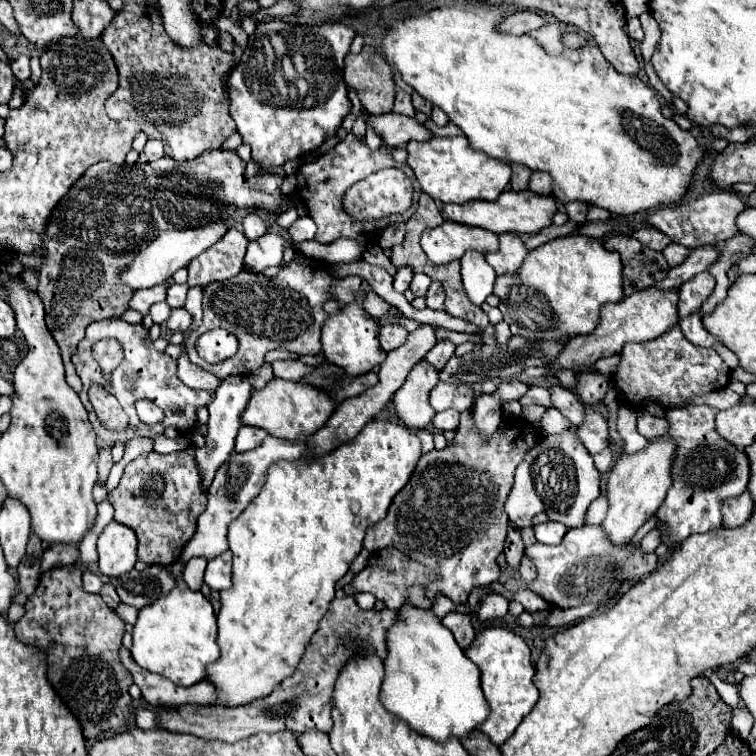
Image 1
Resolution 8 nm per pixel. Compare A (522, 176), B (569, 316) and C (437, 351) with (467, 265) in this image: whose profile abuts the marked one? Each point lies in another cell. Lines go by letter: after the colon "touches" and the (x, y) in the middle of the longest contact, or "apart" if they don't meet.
A: apart
B: touches (494, 283)
C: apart

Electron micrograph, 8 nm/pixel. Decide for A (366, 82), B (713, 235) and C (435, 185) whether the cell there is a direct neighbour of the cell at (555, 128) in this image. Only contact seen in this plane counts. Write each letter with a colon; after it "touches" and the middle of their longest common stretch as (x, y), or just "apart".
A: touches (384, 58)
B: touches (663, 205)
C: touches (482, 150)

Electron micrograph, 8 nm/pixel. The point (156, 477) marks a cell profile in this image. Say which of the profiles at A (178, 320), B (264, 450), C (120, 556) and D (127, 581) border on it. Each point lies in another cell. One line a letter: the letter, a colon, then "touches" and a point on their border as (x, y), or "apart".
A: apart
B: touches (196, 526)
C: touches (132, 531)
D: touches (158, 565)

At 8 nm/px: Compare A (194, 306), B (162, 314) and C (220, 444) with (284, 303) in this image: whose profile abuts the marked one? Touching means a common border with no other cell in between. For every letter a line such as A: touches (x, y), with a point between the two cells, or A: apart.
A: touches (201, 310)
B: apart
C: touches (236, 375)

